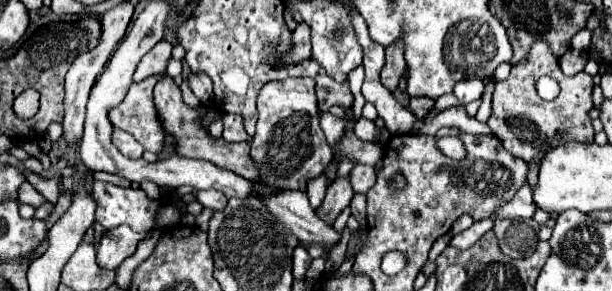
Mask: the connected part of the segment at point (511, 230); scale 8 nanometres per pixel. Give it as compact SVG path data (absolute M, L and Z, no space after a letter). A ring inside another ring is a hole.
M495 219L493 231L499 239L501 253L511 259L527 257L537 247L539 225L533 219Z

